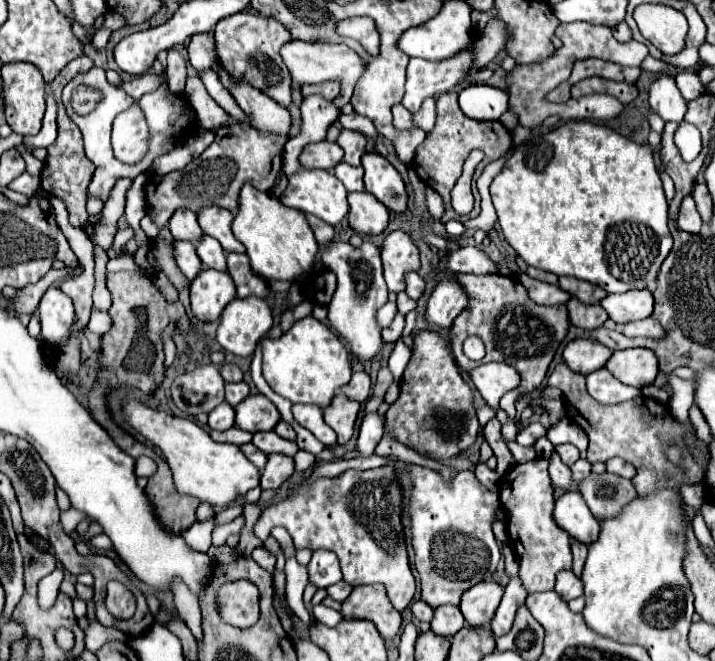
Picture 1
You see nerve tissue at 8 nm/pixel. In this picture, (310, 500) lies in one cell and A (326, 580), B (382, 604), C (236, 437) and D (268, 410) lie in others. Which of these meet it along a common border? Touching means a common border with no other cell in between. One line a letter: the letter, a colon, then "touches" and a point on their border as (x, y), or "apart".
A: touches (336, 557)
B: touches (384, 589)
C: apart
D: apart

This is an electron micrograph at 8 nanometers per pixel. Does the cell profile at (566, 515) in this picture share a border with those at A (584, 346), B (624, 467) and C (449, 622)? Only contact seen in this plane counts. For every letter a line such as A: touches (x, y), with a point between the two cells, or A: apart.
A: apart
B: apart
C: apart

